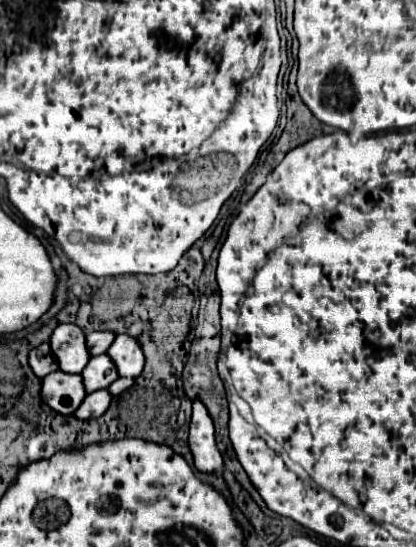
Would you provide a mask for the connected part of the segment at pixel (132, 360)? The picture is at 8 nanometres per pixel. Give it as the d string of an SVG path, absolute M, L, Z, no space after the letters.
M118 334L112 346L108 348L108 356L114 360L120 376L140 376L144 368L144 352L140 342L130 334Z

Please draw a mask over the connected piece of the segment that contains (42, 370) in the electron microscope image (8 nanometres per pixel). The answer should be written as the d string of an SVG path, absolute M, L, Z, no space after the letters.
M40 344L30 352L30 366L38 378L44 378L46 374L58 370L58 362L50 350L50 344Z

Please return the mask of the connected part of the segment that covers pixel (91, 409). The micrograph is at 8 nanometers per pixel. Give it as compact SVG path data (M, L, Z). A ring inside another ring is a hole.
M96 390L94 394L88 394L84 398L84 402L80 404L80 408L74 412L74 416L80 418L80 420L98 418L98 416L102 416L108 410L110 400L112 400L112 396L110 396L108 390Z

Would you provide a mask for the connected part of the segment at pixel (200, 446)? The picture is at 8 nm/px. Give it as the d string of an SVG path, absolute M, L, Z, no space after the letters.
M200 398L194 400L192 420L190 420L190 450L194 454L194 464L202 472L212 472L222 468L222 454L216 448L214 424Z

